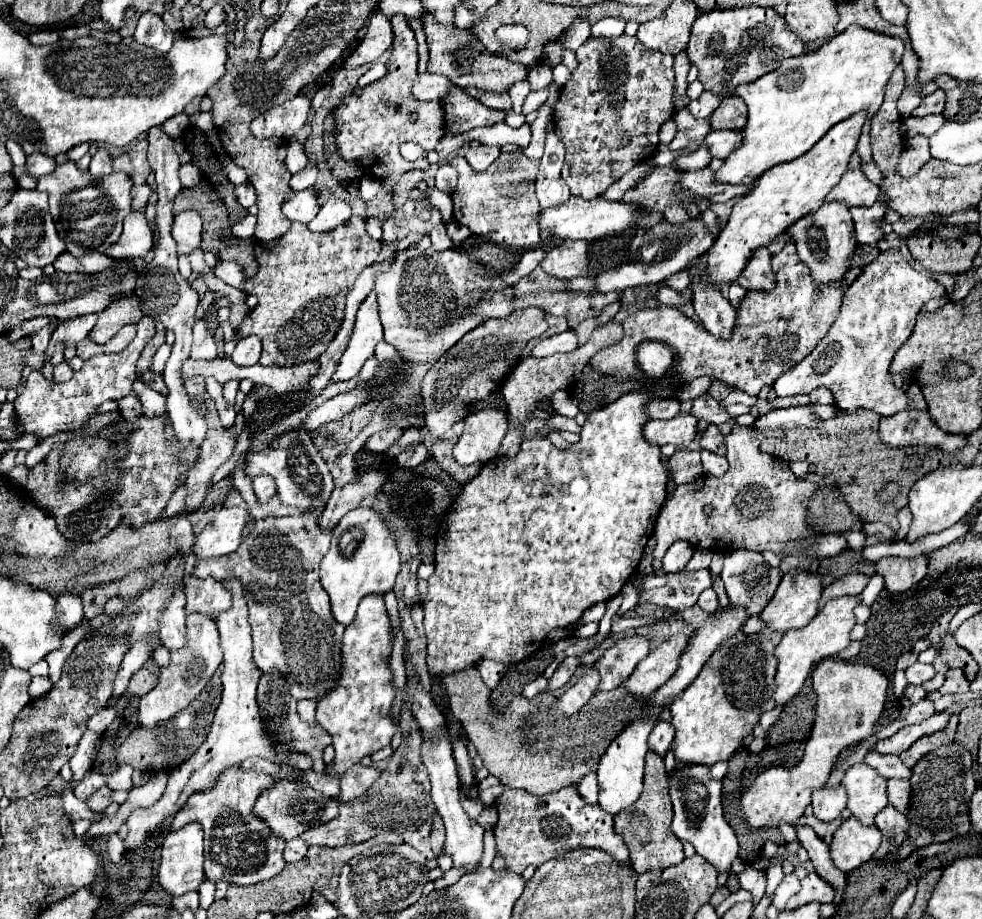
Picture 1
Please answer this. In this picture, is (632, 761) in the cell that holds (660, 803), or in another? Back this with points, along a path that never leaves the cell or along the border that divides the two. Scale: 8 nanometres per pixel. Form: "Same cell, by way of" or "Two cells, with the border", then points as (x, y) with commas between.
Two cells, with the border (614, 817), (622, 810), (633, 806), (634, 802), (640, 799), (643, 792), (645, 759), (649, 751)

